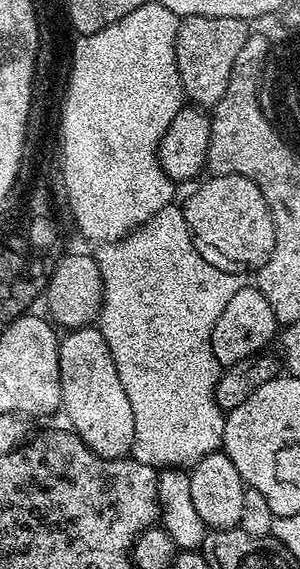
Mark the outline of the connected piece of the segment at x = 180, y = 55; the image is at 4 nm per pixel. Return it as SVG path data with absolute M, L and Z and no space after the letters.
M190 16L176 27L176 63L185 99L197 108L215 108L230 84L230 68L250 36L249 23L230 16Z

